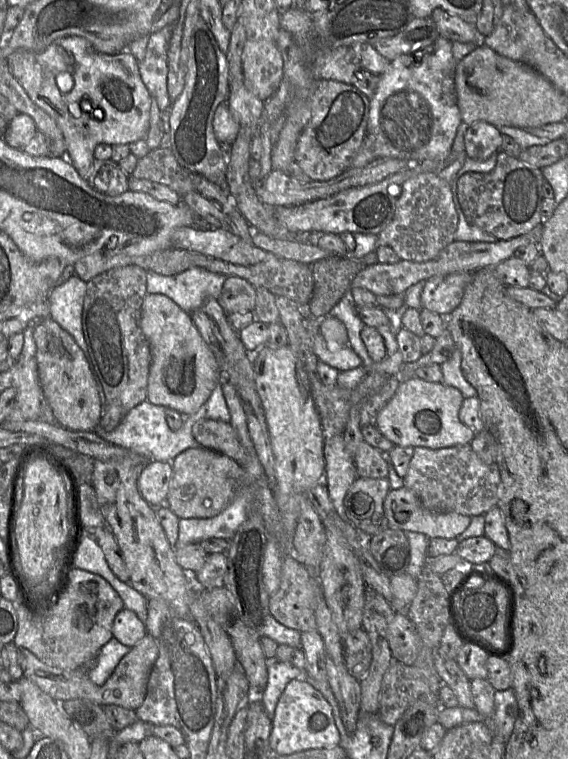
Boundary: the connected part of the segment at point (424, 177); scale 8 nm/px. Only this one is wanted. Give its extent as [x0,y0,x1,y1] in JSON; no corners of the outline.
[376,171,458,262]

